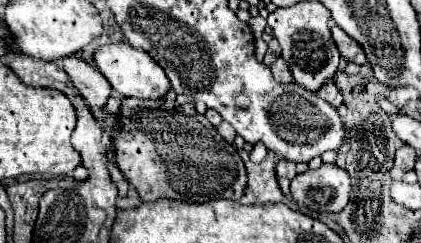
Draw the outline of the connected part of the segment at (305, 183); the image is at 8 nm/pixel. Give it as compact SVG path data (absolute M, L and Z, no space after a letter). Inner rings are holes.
M335 164L297 174L289 188L295 202L317 212L341 212L351 196L349 174Z

